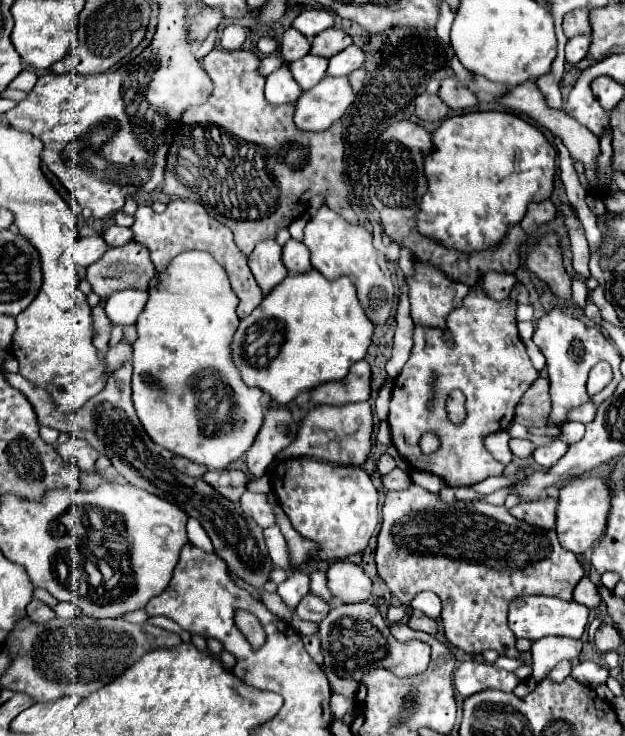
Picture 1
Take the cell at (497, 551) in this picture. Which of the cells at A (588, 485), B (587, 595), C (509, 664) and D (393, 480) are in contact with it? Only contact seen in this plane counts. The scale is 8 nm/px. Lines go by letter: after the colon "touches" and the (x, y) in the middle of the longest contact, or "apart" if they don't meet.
A: touches (562, 545)
B: touches (576, 584)
C: touches (513, 658)
D: touches (399, 489)

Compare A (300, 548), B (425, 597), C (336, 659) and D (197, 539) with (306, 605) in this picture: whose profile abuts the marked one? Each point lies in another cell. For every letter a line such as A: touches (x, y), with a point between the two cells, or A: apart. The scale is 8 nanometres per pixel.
A: apart
B: apart
C: touches (325, 615)
D: apart

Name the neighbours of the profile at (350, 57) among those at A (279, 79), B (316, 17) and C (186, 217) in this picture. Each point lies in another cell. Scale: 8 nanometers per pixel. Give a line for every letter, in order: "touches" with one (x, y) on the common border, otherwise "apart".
A: apart
B: apart
C: apart

